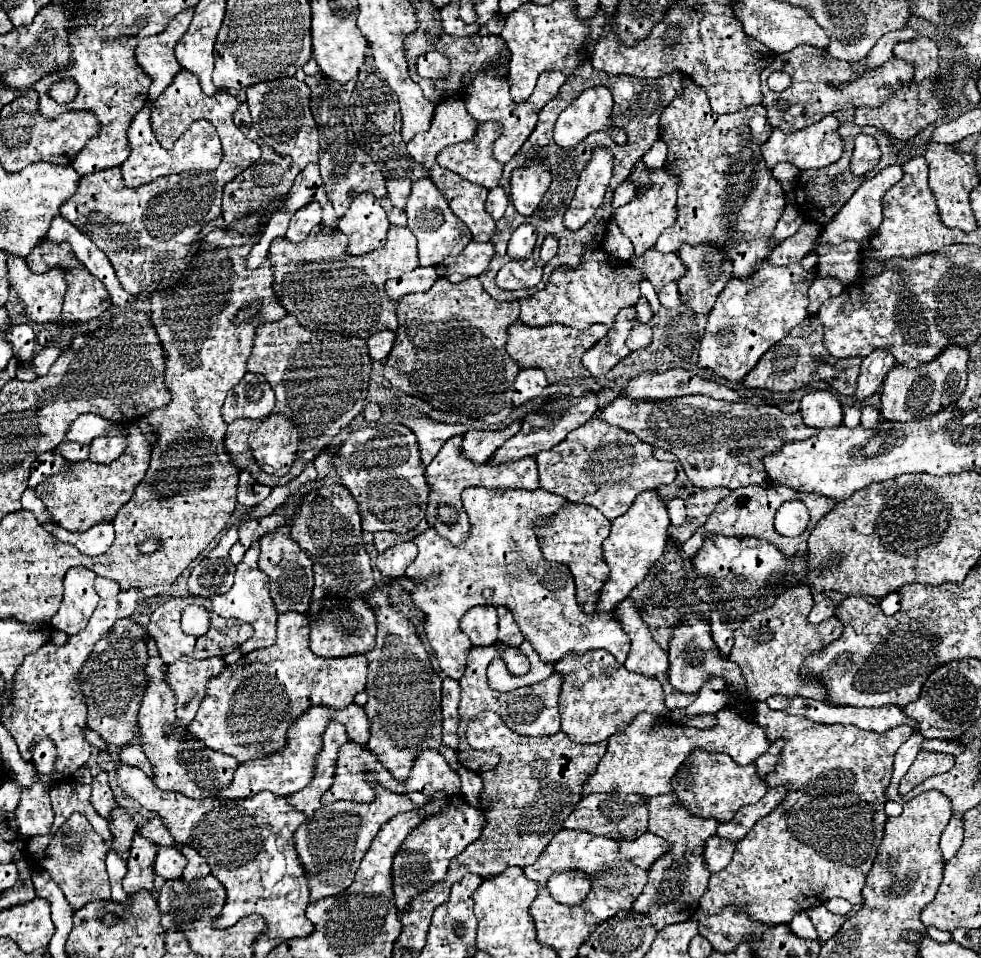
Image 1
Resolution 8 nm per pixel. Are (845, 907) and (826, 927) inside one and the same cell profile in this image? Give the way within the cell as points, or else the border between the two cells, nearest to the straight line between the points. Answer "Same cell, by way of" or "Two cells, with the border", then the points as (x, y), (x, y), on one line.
Two cells, with the border (824, 905), (829, 912), (832, 912), (833, 914), (838, 914), (839, 916), (848, 917)

